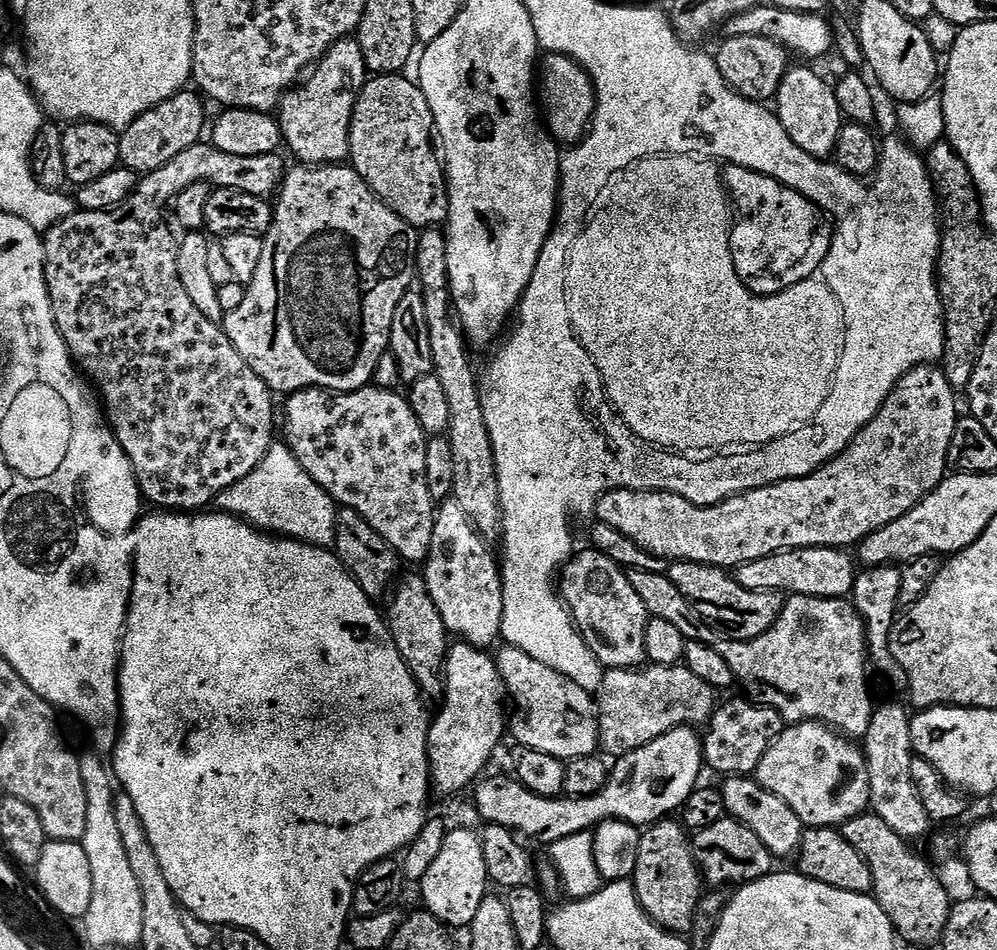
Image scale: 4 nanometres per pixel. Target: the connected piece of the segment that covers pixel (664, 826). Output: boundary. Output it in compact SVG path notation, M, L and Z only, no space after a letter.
M665 818L641 831L638 862L630 879L642 910L659 928L677 934L691 933L694 910L702 895L702 877L692 857L689 833L679 819Z

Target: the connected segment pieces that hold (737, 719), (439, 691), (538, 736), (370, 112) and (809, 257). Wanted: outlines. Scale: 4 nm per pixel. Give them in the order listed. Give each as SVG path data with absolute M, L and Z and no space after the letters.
M747 698L728 700L712 714L703 733L704 762L709 769L721 772L721 777L747 776L755 773L758 762L770 750L772 743L784 732L786 721L776 708L755 703Z
M423 575L403 576L399 577L398 583L391 589L390 599L387 601L389 604L388 612L386 608L386 623L392 632L394 646L398 646L398 654L402 654L402 662L406 662L421 693L429 701L430 699L439 701L444 694L444 663L450 647L450 633L446 622L442 622L442 614L438 614L438 606L434 606L434 598L430 598L428 588L424 585Z
M511 646L501 647L494 659L500 677L504 680L504 692L510 701L510 736L521 748L542 750L562 761L583 756L597 755L600 748L600 718L596 714L593 693L582 690L578 682L550 670L550 666L530 658L526 650Z
M393 74L390 76L373 75L371 78L365 79L364 89L360 92L360 96L356 99L354 106L354 114L352 115L352 125L350 126L350 157L351 167L370 186L370 190L382 201L392 212L397 212L408 225L413 229L423 230L425 228L434 228L443 225L448 219L448 181L444 166L439 155L432 153L432 144L434 148L434 125L432 123L432 111L430 110L430 102L426 102L426 94L420 89L419 83L407 80L407 75Z
M727 165L722 172L725 191L733 214L731 257L740 280L756 296L773 296L810 277L824 264L833 244L835 227L816 204L793 188L746 167Z

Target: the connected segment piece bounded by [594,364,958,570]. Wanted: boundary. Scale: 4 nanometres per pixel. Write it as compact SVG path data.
M919 364L916 368L911 368L897 382L890 394L890 398L886 398L882 410L878 410L876 417L848 443L846 450L839 452L832 460L825 462L818 471L811 472L809 476L783 480L777 484L755 488L749 492L743 492L740 496L731 496L730 499L724 500L720 504L692 504L686 498L682 498L673 492L635 492L633 488L615 488L609 492L603 492L600 496L600 501L596 503L594 509L594 516L596 516L595 519L599 523L606 526L614 526L614 530L618 530L618 534L626 534L626 538L638 542L638 546L642 546L642 550L646 550L651 556L659 556L665 562L689 560L695 564L709 564L715 568L735 570L740 564L754 562L758 558L766 558L775 552L785 552L788 548L838 548L848 550L851 549L851 544L852 547L859 545L860 541L865 540L872 532L882 530L890 522L905 516L915 504L922 502L922 498L929 496L946 479L946 473L949 471L948 451L950 450L950 438L954 438L954 426L958 419L956 400L958 400L958 394L950 386L943 367L936 364Z

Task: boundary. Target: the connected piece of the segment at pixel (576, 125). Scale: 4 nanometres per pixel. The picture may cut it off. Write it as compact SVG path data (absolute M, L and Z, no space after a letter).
M545 55L538 64L538 104L542 109L543 123L557 145L579 144L596 112L596 91L587 70L569 56Z

